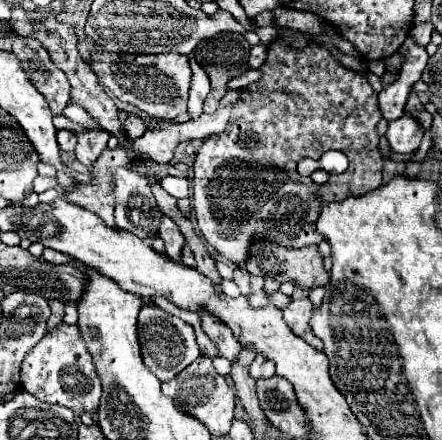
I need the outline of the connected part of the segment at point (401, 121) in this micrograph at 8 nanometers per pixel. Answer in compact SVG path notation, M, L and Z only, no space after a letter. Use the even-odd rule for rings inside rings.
M404 112L404 116L400 116L398 120L392 120L388 124L386 138L388 138L390 148L394 152L406 154L406 152L416 152L418 150L422 134L424 134L422 124L414 116Z

